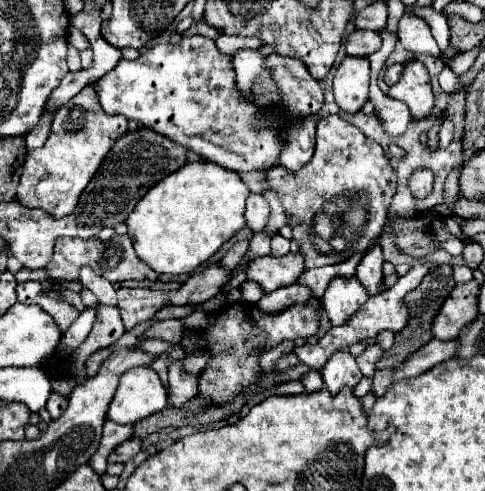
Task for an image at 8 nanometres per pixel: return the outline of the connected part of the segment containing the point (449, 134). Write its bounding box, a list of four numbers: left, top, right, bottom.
[438,121,454,149]

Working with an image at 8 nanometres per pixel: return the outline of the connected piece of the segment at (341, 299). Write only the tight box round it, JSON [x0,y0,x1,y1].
[322,277,368,325]

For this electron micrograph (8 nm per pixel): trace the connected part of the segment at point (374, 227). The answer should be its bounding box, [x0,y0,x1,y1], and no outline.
[262,115,396,269]

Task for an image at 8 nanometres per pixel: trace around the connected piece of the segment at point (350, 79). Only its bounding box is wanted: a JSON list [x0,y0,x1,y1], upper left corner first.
[334,57,370,113]

